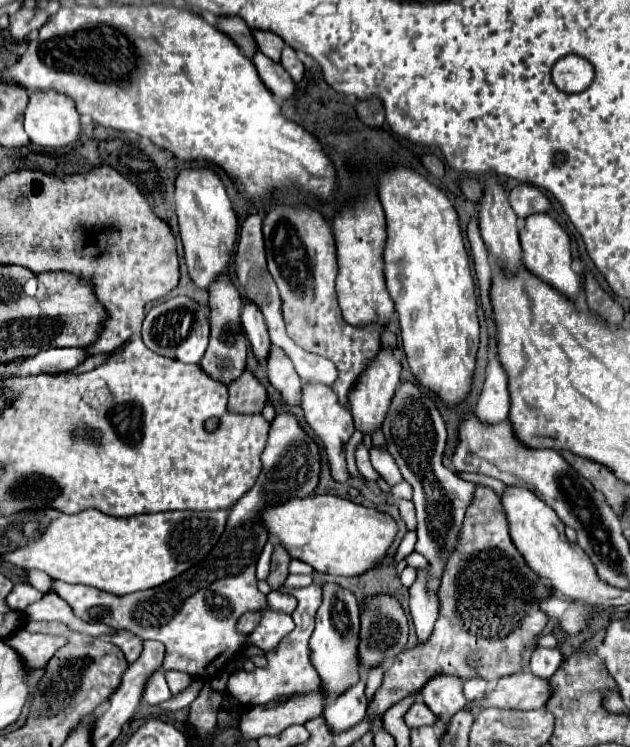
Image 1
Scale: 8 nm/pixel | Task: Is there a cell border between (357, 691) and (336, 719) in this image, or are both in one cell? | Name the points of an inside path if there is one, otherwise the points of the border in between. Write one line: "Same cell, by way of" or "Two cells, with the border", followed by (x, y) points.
Same cell, by way of (343, 703)

